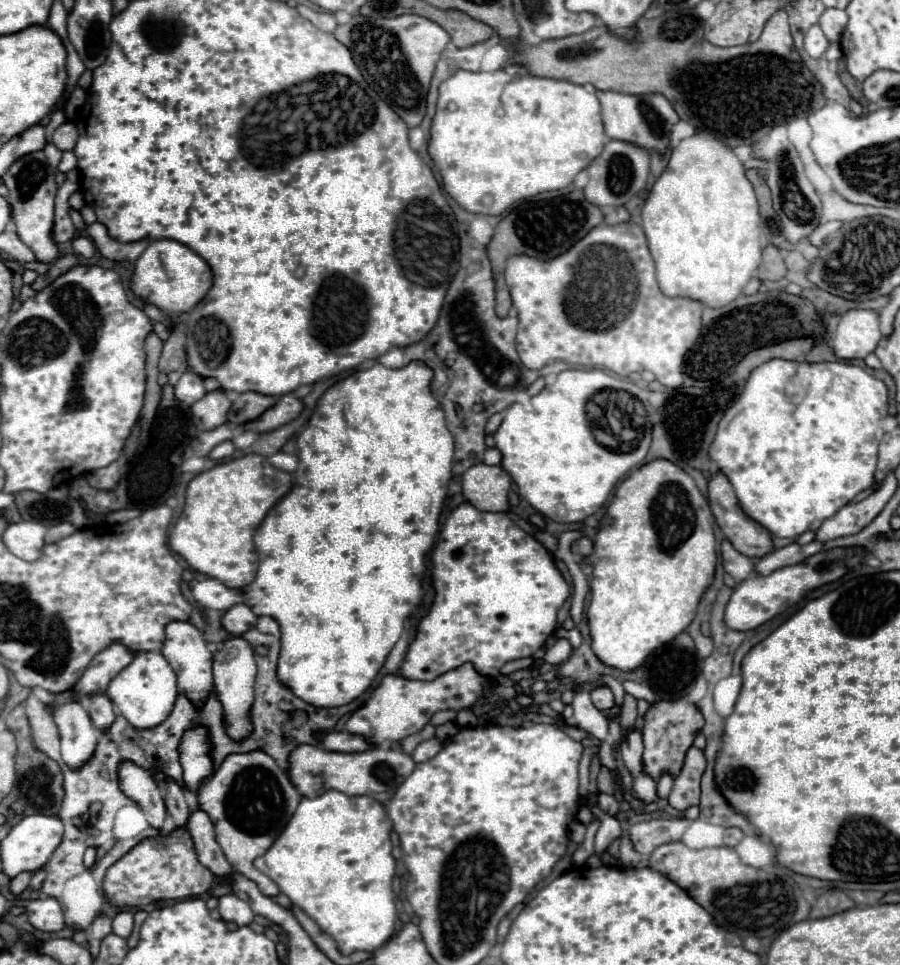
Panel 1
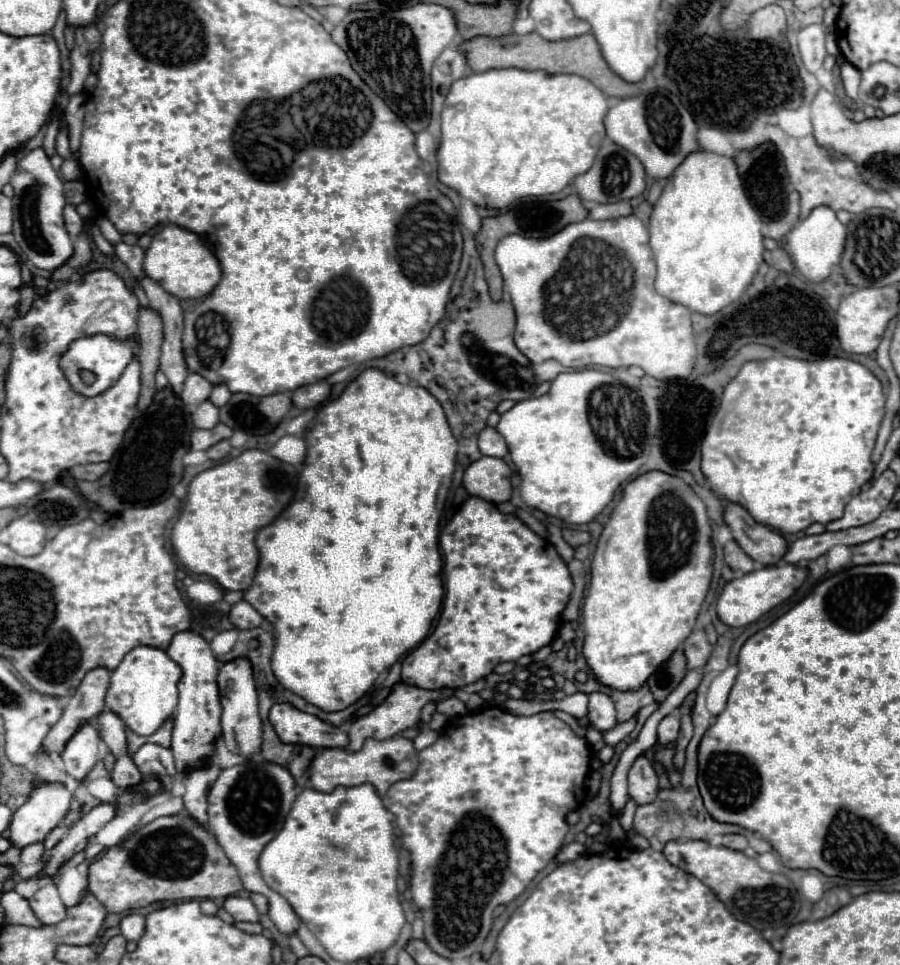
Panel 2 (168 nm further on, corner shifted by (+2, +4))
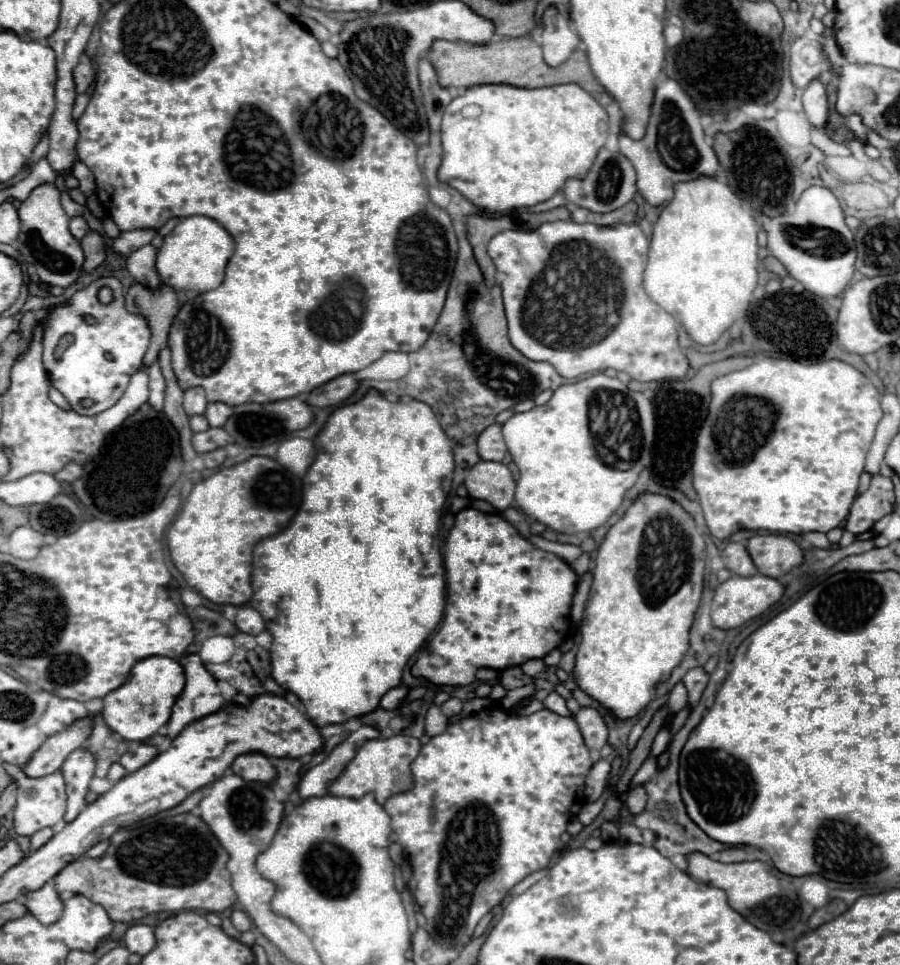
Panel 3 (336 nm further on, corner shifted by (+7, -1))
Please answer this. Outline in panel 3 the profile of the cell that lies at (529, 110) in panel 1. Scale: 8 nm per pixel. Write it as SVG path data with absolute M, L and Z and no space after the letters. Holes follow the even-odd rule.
M485 83L485 85L477 85L477 87L469 87L463 95L455 97L443 115L443 123L441 123L441 143L443 143L443 161L441 167L437 171L437 177L441 183L451 185L453 189L457 189L465 199L469 199L475 207L479 207L481 211L489 211L489 213L505 213L509 209L515 207L527 207L527 205L537 205L541 201L551 199L559 189L563 189L563 183L567 179L583 179L589 173L589 167L593 165L593 159L597 155L597 151L605 145L607 139L607 113L605 109L579 85L575 83L565 83L565 85L553 85L553 87L539 87L539 89L525 89L525 87L513 87L513 85L505 85L505 83Z

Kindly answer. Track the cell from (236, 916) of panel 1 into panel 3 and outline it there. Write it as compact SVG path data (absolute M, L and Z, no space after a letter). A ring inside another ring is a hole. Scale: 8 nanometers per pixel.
M235 909L231 913L231 921L233 921L233 925L235 925L237 931L249 931L251 929L251 919L243 911L239 911L239 909Z

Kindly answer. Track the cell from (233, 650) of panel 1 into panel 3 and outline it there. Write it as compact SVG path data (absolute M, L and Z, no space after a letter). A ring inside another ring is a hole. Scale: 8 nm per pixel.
M245 753L239 755L233 763L231 763L231 771L235 775L241 775L245 781L261 781L261 783L271 783L271 779L275 777L275 767L271 763L271 759L263 753Z

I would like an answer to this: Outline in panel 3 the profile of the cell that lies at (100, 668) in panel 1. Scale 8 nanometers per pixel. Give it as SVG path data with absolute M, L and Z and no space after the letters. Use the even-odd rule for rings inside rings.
M81 717L61 733L55 733L51 739L47 739L31 757L31 761L23 767L23 771L29 777L45 777L61 769L67 755L75 749L79 749L91 735L93 719Z

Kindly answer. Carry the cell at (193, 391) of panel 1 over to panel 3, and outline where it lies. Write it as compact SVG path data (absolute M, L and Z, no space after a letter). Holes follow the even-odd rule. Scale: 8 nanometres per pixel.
M191 387L185 391L185 399L183 399L183 407L187 415L203 415L205 407L207 407L207 397L205 397L205 389L203 387Z

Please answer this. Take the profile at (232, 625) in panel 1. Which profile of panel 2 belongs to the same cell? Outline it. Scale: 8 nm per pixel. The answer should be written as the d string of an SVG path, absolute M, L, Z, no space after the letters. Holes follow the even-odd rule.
M242 600L242 602L232 606L232 610L230 610L230 622L236 628L258 628L264 622L264 618L246 600Z

